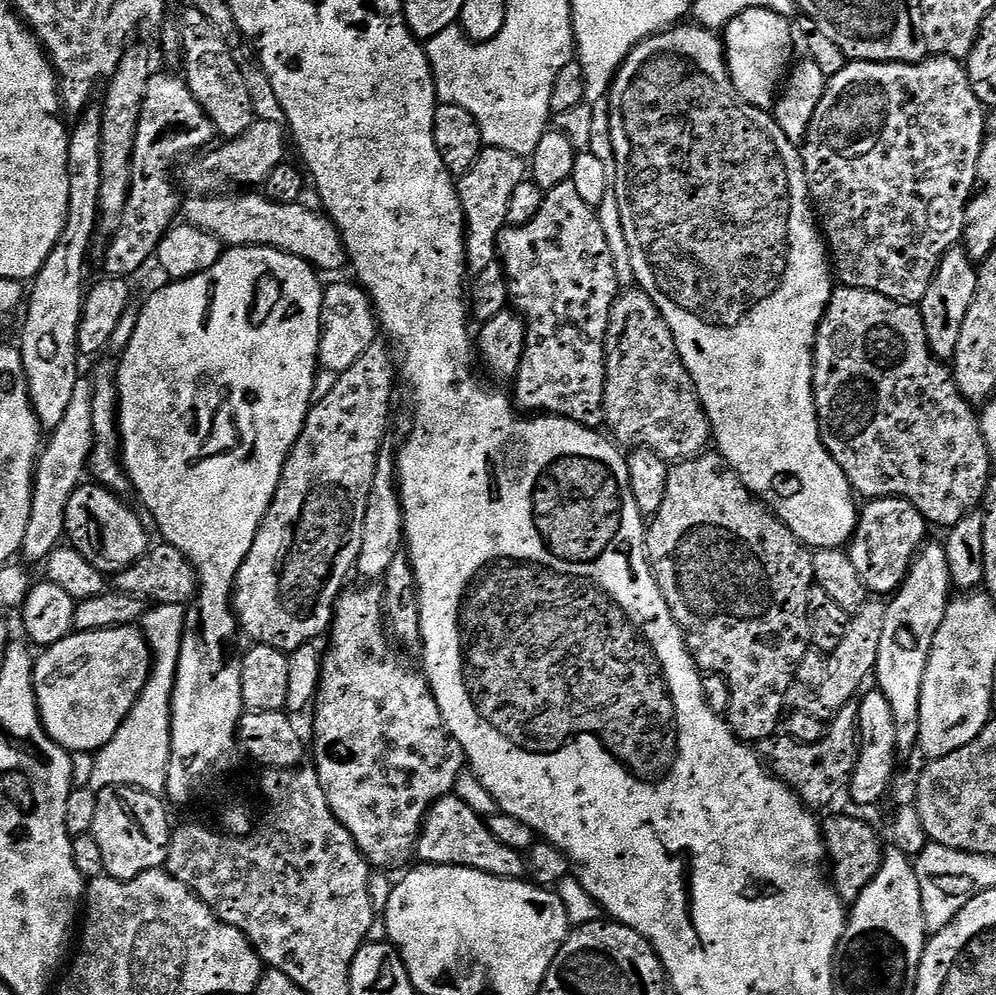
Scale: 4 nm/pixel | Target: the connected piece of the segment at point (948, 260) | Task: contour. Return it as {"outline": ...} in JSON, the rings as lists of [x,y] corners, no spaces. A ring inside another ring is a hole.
{"outline":[[[957,246],[950,249],[942,258],[934,274],[930,290],[926,290],[924,299],[918,305],[926,326],[928,344],[938,360],[951,361],[955,351],[958,350],[962,326],[965,325],[966,314],[970,311],[976,290],[978,290],[977,265],[963,247]]]}

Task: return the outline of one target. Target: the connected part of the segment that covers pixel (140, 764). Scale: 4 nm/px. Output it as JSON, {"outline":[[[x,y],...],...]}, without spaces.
{"outline":[[[157,604],[144,613],[142,631],[152,650],[152,673],[138,702],[122,722],[118,734],[95,753],[87,787],[97,792],[110,786],[140,788],[158,797],[168,790],[168,767],[172,753],[172,688],[176,685],[176,667],[184,637],[186,608],[182,604]]]}

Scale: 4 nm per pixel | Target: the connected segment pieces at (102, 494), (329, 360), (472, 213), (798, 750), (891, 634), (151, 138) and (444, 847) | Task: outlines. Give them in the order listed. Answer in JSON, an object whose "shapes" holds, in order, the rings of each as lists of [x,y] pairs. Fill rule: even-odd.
{"shapes":[[[[85,482],[80,484],[74,490],[74,494],[70,494],[70,502],[66,502],[66,526],[64,527],[64,535],[67,543],[78,550],[78,554],[82,554],[82,558],[86,558],[86,562],[90,562],[90,566],[94,566],[100,572],[105,574],[115,574],[126,570],[134,562],[138,562],[149,550],[150,541],[148,541],[148,532],[144,529],[144,524],[140,521],[141,513],[131,508],[117,493],[111,492],[103,484],[95,482]]],[[[359,283],[328,284],[324,290],[320,319],[320,354],[318,364],[323,371],[337,374],[350,370],[370,346],[377,343],[378,321],[372,300]]],[[[485,146],[480,151],[478,162],[465,174],[459,177],[458,187],[460,201],[464,203],[464,227],[466,229],[466,243],[468,245],[468,270],[475,274],[486,270],[486,266],[497,263],[500,251],[500,235],[508,224],[508,211],[510,210],[510,198],[514,190],[529,175],[530,164],[523,156],[511,153],[510,150],[498,149]]],[[[851,703],[831,717],[828,733],[826,738],[822,738],[822,742],[803,744],[797,740],[791,740],[786,734],[777,734],[770,740],[759,741],[758,751],[774,775],[783,780],[789,788],[793,788],[807,807],[813,810],[821,810],[820,808],[826,807],[827,804],[834,803],[843,792],[845,795],[846,789],[852,783],[852,775],[856,770],[856,763],[860,757],[859,719],[859,707],[855,703]]],[[[925,543],[916,553],[916,559],[908,568],[903,584],[895,593],[894,599],[880,626],[882,636],[876,646],[874,678],[878,680],[879,691],[891,702],[895,718],[896,747],[908,752],[917,747],[920,737],[920,706],[922,678],[925,677],[926,662],[933,649],[934,638],[945,618],[954,592],[948,549],[943,543]]],[[[161,70],[154,78],[150,78],[150,87],[146,89],[146,102],[142,102],[142,114],[138,122],[138,134],[132,155],[132,190],[128,193],[124,213],[120,215],[115,225],[116,233],[113,234],[112,241],[108,244],[108,253],[104,256],[104,268],[108,276],[132,278],[132,275],[147,260],[151,261],[155,257],[157,246],[162,242],[169,228],[173,227],[177,219],[175,216],[178,216],[182,208],[182,196],[178,191],[177,181],[176,184],[172,181],[172,160],[178,159],[187,148],[207,149],[213,143],[211,140],[217,139],[218,136],[215,124],[205,114],[202,106],[194,98],[194,94],[188,89],[187,79],[180,77],[179,80],[176,76],[167,76],[166,72]]],[[[455,794],[437,800],[424,817],[420,840],[416,843],[416,856],[425,864],[473,868],[503,880],[523,880],[526,876],[525,857],[498,842],[498,838],[494,838],[488,829],[485,817],[470,810],[470,806],[466,806],[466,802],[462,802]]]]}

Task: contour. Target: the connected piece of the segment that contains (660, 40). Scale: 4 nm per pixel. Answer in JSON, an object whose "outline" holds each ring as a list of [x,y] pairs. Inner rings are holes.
{"outline":[[[673,26],[668,28],[667,31],[659,32],[654,36],[649,37],[647,40],[641,41],[639,45],[625,58],[624,63],[619,68],[618,73],[614,81],[612,81],[612,87],[610,91],[610,134],[614,138],[614,154],[616,156],[626,156],[628,152],[628,146],[632,144],[632,136],[634,134],[646,134],[646,136],[652,136],[652,130],[650,126],[666,126],[666,174],[664,174],[664,180],[666,180],[666,192],[650,192],[650,208],[646,208],[642,202],[636,200],[636,196],[630,196],[632,192],[628,192],[628,200],[632,202],[632,216],[638,216],[636,218],[636,228],[626,229],[626,242],[628,243],[628,253],[632,259],[632,275],[635,283],[644,291],[647,296],[658,306],[658,310],[666,322],[670,326],[670,330],[674,334],[674,340],[678,346],[678,352],[682,358],[682,362],[686,366],[686,370],[690,374],[690,378],[694,382],[696,387],[696,393],[698,398],[702,402],[704,407],[704,413],[708,415],[708,421],[712,423],[712,435],[714,437],[714,444],[717,444],[719,455],[723,456],[727,460],[728,465],[744,479],[744,485],[746,485],[752,493],[757,497],[762,498],[763,503],[767,504],[769,508],[775,512],[776,517],[781,520],[782,523],[793,532],[797,538],[803,544],[808,545],[809,548],[815,550],[817,548],[844,548],[845,545],[851,541],[852,537],[856,534],[856,526],[858,523],[858,503],[856,504],[857,497],[854,495],[854,489],[852,483],[848,481],[848,475],[842,470],[842,466],[838,466],[838,462],[832,455],[829,454],[828,448],[824,444],[824,439],[820,436],[820,419],[816,413],[816,399],[814,398],[814,390],[812,389],[812,383],[814,382],[814,354],[816,353],[816,331],[818,326],[822,322],[824,312],[828,309],[828,303],[832,297],[832,289],[834,287],[834,268],[830,263],[830,249],[822,235],[821,229],[818,227],[817,217],[814,215],[814,201],[808,190],[808,174],[804,170],[804,157],[801,149],[790,139],[784,131],[778,126],[775,115],[771,111],[755,108],[750,102],[746,102],[738,94],[738,90],[734,86],[731,74],[728,72],[728,61],[724,55],[724,45],[721,37],[717,35],[715,31],[709,31],[701,26],[691,26],[692,28],[682,28],[684,26]]]}

